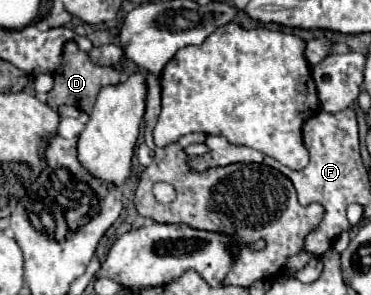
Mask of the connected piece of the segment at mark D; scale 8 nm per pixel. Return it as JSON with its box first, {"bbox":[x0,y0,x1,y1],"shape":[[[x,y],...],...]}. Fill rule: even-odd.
{"bbox":[48,41,119,113],"shape":[[[67,41],[65,49],[63,49],[63,60],[61,65],[53,73],[54,86],[48,94],[48,104],[54,108],[61,105],[73,105],[85,113],[91,113],[97,93],[101,87],[105,85],[115,85],[119,83],[119,73],[113,67],[99,67],[93,65],[87,57],[85,51],[81,51],[77,47],[75,41]]]}

